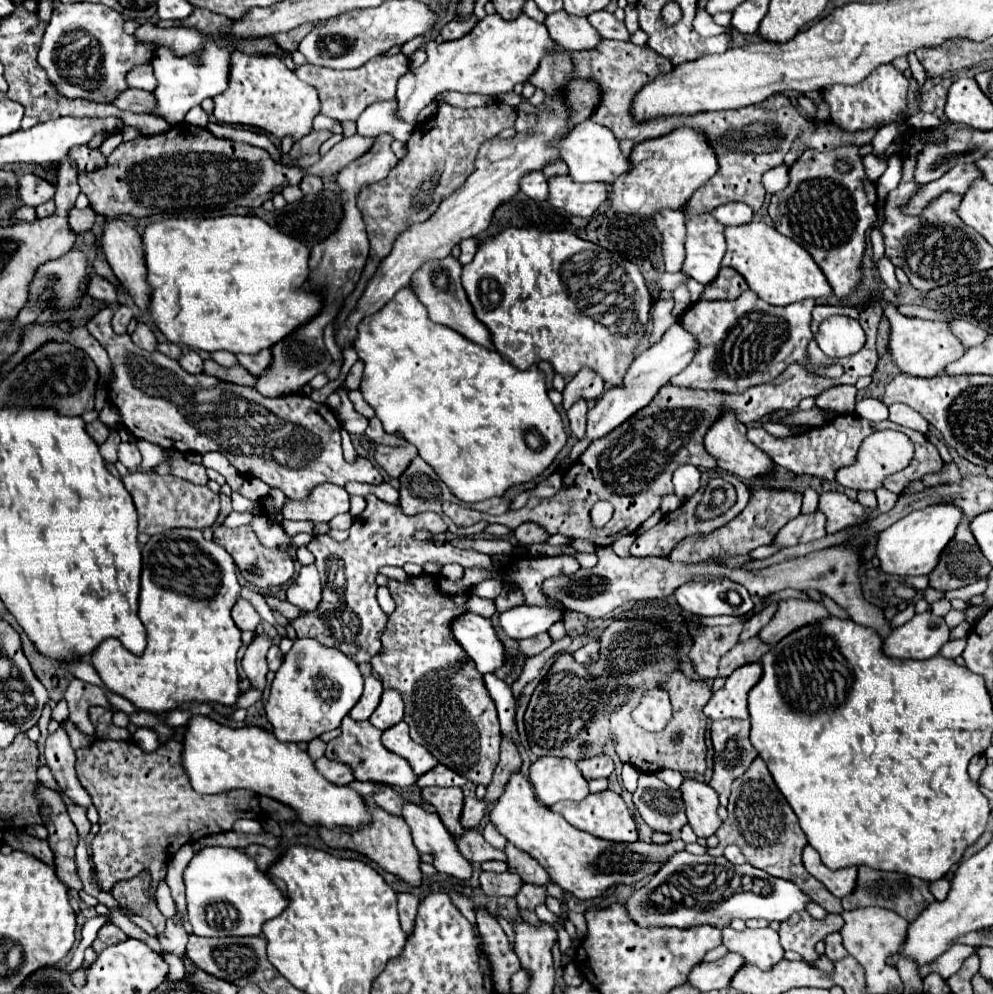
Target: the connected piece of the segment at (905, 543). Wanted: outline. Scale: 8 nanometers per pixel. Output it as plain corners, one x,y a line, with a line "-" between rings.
933,504
897,520
893,526
881,532
877,542
875,554
881,560
881,570
895,576
929,576
935,570
949,538
955,536
961,520
963,510
955,504

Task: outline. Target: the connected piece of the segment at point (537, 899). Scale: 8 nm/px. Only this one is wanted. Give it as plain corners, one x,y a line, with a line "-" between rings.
523,884
521,892
517,894
517,904
519,908
529,908
529,910
535,910
537,904
545,902
547,894
545,894
545,888
543,886
537,886
537,884

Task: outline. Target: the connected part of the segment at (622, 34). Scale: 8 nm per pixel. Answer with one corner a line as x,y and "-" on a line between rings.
599,10
587,16
587,20
591,22
591,26
607,40
621,40
621,42
629,42
631,34
625,28
625,22
617,20
611,12
607,10

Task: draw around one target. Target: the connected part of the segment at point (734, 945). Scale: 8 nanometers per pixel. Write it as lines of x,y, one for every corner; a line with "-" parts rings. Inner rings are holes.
725,928
723,946
727,946
727,950
737,950
745,956
749,964
755,964
761,970
771,970
777,962
783,960
785,954
785,950
779,944
779,934
771,928
747,928
743,932

